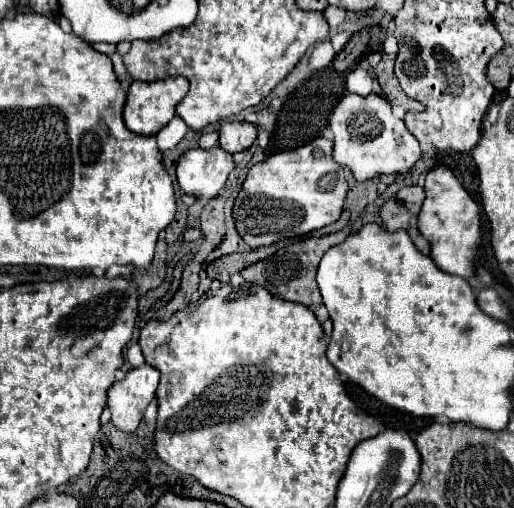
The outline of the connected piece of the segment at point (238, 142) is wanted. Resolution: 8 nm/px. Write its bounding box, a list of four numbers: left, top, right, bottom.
[219,122,259,152]

